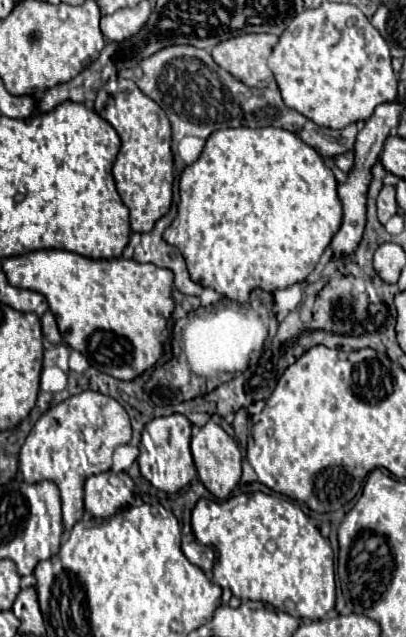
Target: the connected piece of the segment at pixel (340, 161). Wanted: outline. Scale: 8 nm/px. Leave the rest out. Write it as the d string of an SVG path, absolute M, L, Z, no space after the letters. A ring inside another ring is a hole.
M351 150L351 152L345 152L345 154L341 154L341 156L335 156L333 158L333 162L335 162L335 166L337 168L341 168L341 170L345 170L345 172L349 172L351 168L353 168L353 162L355 160L355 152Z

